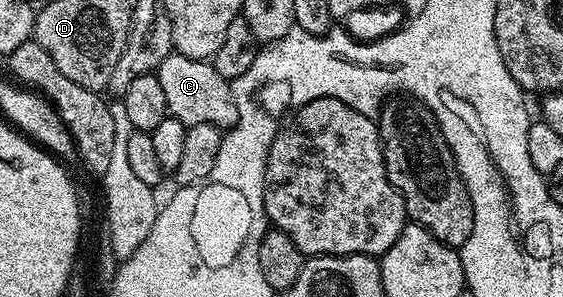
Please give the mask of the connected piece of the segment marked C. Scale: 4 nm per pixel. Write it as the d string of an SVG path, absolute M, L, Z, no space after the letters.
M170 54L154 74L166 89L166 105L171 118L182 121L185 127L194 125L214 125L221 129L231 129L238 121L238 105L234 105L232 85L229 80L214 69L207 59L191 59L185 55Z

